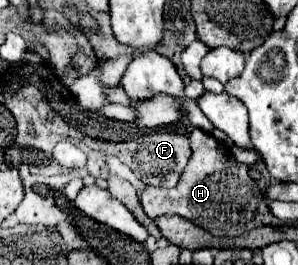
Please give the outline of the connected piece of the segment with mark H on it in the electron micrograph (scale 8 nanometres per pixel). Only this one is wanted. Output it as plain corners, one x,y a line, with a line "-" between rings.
202,129
190,133
192,157
176,187
148,187
140,195
142,207
150,219
160,215
180,215
216,237
236,237
262,225
278,225
270,213
260,189
246,187
246,167
236,163
226,147

